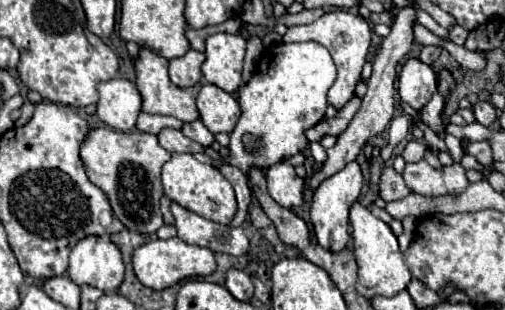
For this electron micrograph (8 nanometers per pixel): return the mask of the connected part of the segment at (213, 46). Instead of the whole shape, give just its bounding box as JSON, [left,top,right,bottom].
[205,34,245,94]

